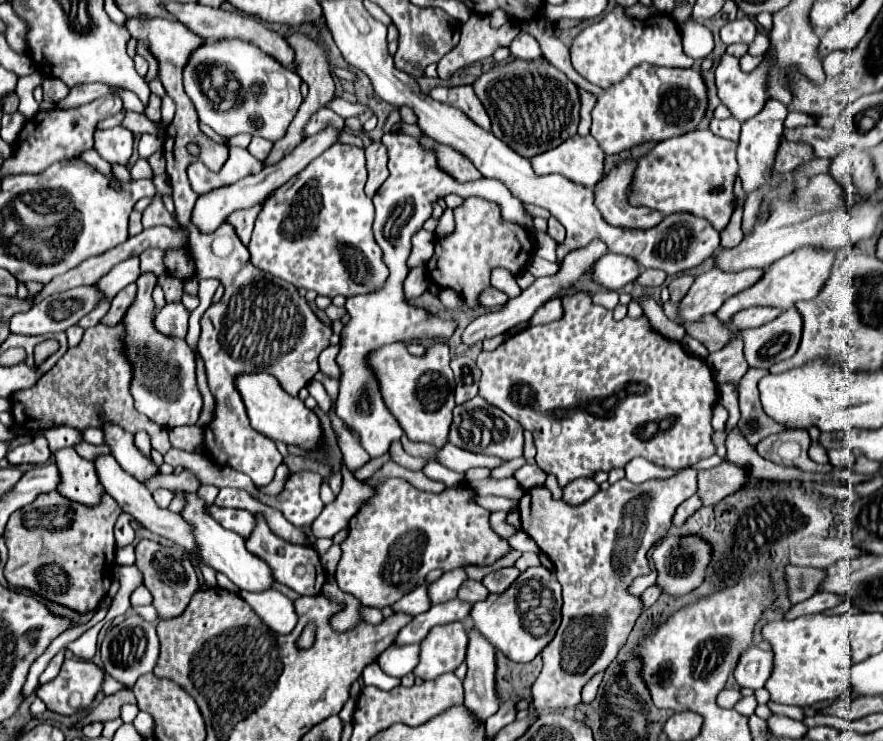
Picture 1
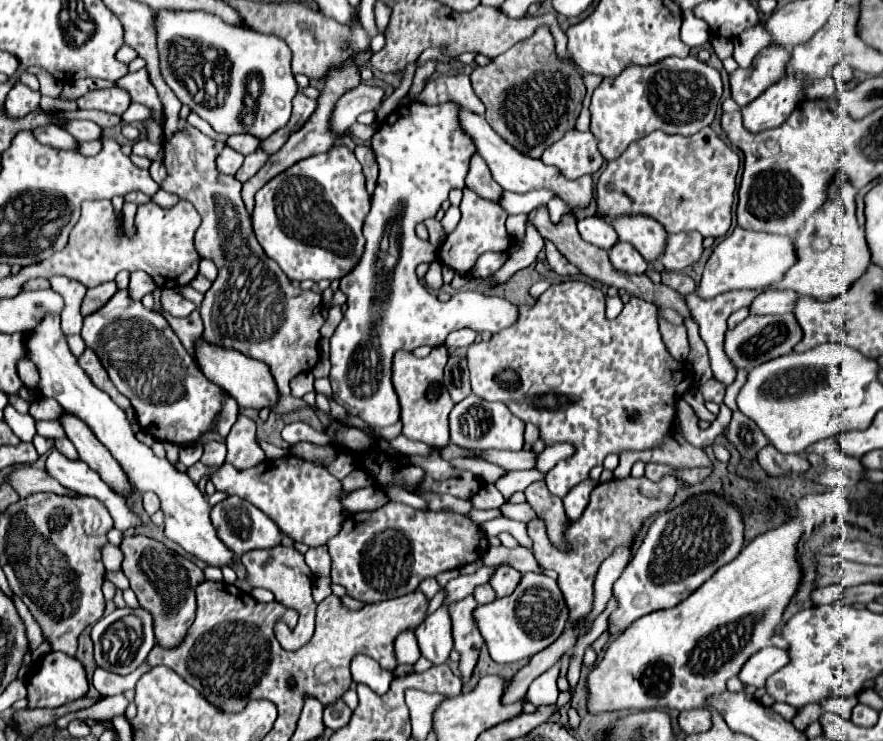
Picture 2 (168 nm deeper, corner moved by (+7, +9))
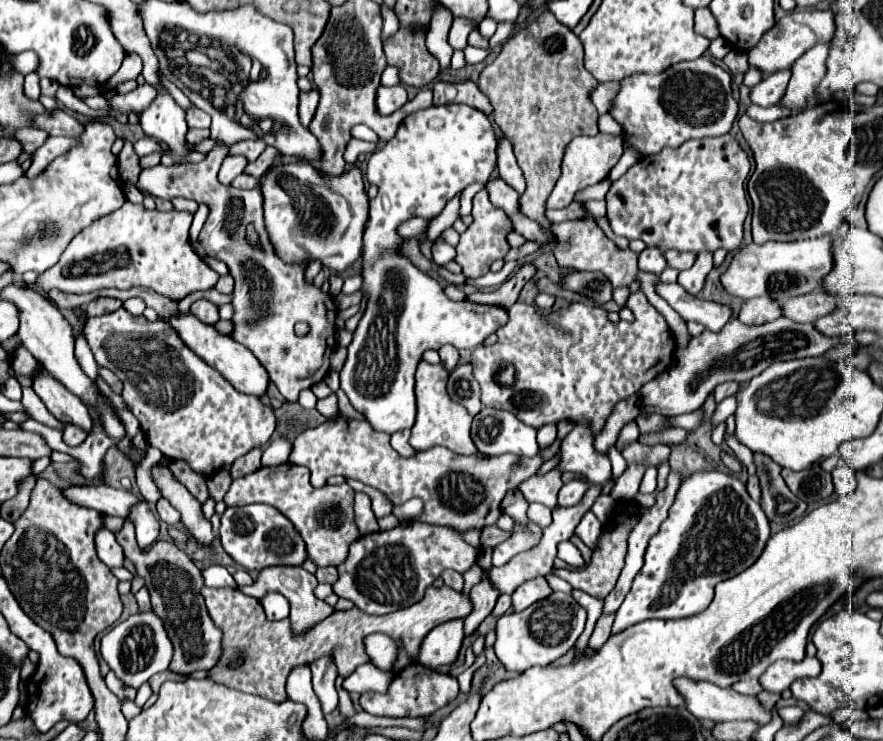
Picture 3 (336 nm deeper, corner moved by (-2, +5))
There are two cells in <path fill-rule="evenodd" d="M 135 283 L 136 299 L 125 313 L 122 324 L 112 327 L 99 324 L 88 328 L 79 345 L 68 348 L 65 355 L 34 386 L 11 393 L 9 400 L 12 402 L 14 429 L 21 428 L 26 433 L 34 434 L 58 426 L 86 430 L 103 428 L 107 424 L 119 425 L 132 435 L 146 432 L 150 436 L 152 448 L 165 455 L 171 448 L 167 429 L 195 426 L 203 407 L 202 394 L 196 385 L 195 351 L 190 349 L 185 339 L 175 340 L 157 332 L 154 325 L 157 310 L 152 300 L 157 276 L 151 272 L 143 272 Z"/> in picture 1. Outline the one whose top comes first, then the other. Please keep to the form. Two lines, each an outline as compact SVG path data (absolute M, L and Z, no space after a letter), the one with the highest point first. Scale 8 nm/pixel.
M143 272L135 283L135 302L128 308L122 321L126 327L126 353L133 367L131 393L134 406L138 412L165 430L178 426L195 426L203 407L202 394L196 385L195 351L190 349L185 339L175 340L157 332L154 325L157 310L152 300L157 276L151 272Z
M99 324L88 328L79 345L68 348L34 386L11 393L9 400L12 402L14 429L21 428L34 434L58 426L86 430L103 428L107 424L119 425L132 435L146 432L152 448L165 455L171 448L167 430L138 412L134 406L131 393L133 367L126 353L125 333L123 324L112 327Z

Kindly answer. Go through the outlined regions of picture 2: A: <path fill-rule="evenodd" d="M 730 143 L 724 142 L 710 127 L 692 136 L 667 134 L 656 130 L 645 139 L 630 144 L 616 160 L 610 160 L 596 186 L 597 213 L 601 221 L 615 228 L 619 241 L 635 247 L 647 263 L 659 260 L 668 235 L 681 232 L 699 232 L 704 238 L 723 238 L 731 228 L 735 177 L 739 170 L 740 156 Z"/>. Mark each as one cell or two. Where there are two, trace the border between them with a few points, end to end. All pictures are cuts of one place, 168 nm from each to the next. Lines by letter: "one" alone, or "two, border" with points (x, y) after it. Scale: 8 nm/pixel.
A: two, border (612, 224), (611, 222), (621, 215), (647, 215), (654, 219), (668, 234)

